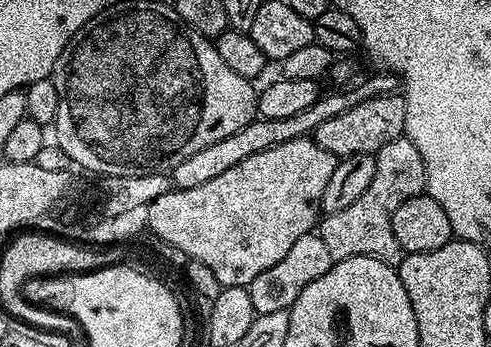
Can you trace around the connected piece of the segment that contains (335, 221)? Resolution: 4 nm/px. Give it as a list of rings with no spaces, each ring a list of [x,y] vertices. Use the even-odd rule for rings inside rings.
[[[407,137],[382,145],[382,149],[376,151],[375,157],[374,177],[370,186],[348,208],[324,215],[319,220],[318,233],[326,249],[330,249],[333,261],[350,257],[374,257],[399,268],[400,260],[406,252],[400,248],[394,237],[394,213],[398,213],[398,205],[402,205],[402,201],[406,201],[411,195],[425,194],[426,169],[422,165],[422,153],[414,149],[414,141]]]

